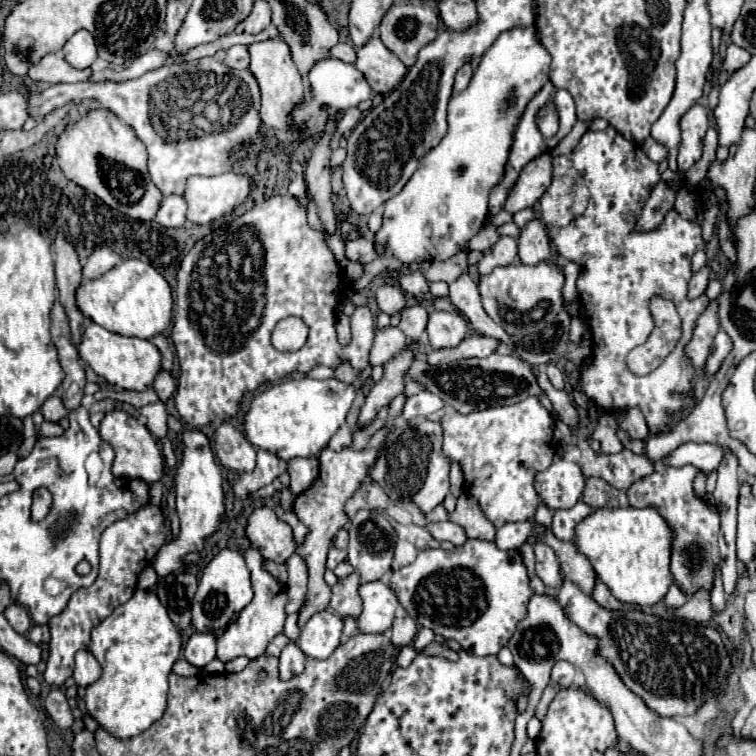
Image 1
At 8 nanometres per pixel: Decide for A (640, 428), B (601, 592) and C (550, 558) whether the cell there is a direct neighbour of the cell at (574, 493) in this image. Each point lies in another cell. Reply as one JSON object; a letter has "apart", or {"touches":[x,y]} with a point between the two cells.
{"A":"apart","B":"apart","C":"apart"}

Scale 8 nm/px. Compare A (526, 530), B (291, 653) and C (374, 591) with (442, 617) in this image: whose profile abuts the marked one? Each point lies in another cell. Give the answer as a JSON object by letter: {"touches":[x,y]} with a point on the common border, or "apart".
{"A":{"touches":[503,548]},"B":"apart","C":{"touches":[396,596]}}

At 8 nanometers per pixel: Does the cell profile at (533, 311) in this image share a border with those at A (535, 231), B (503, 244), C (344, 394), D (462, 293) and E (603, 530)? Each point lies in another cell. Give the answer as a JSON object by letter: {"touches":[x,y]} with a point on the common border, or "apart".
{"A":{"touches":[533,264]},"B":{"touches":[498,266]},"C":"apart","D":{"touches":[488,314]},"E":"apart"}

